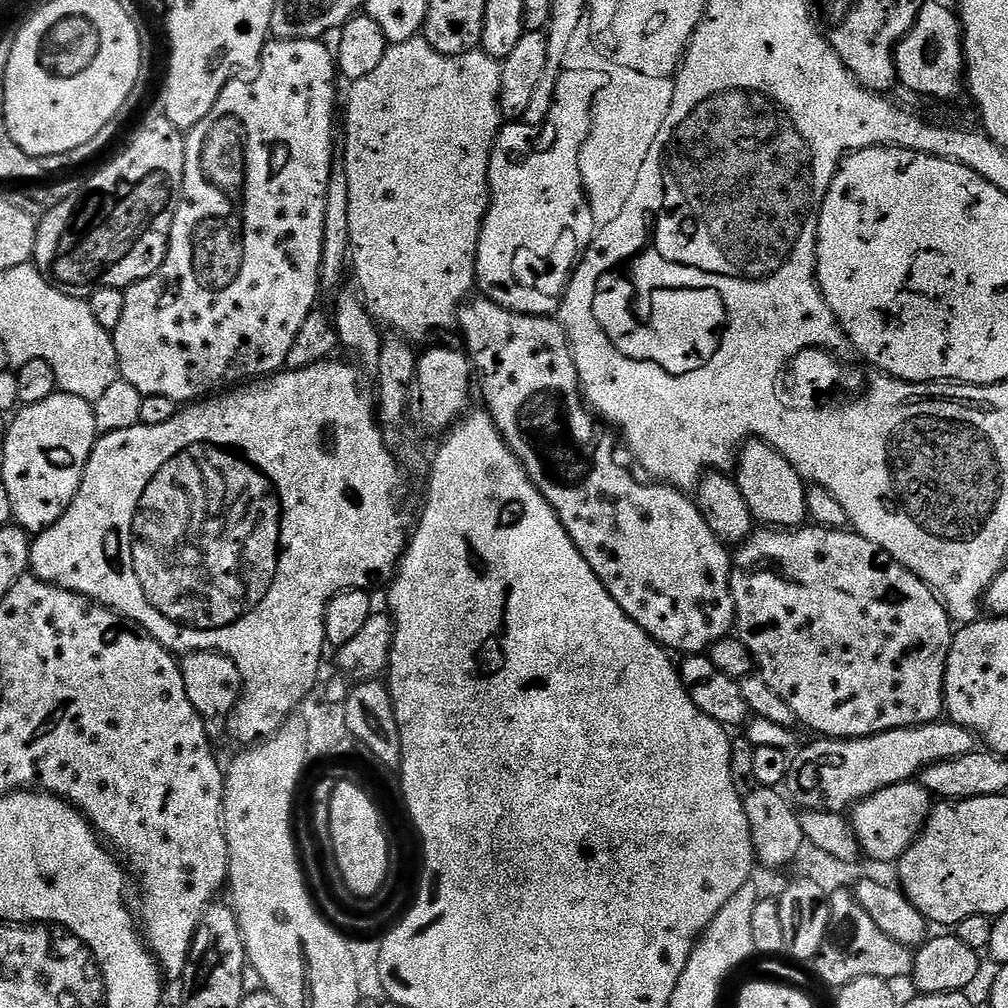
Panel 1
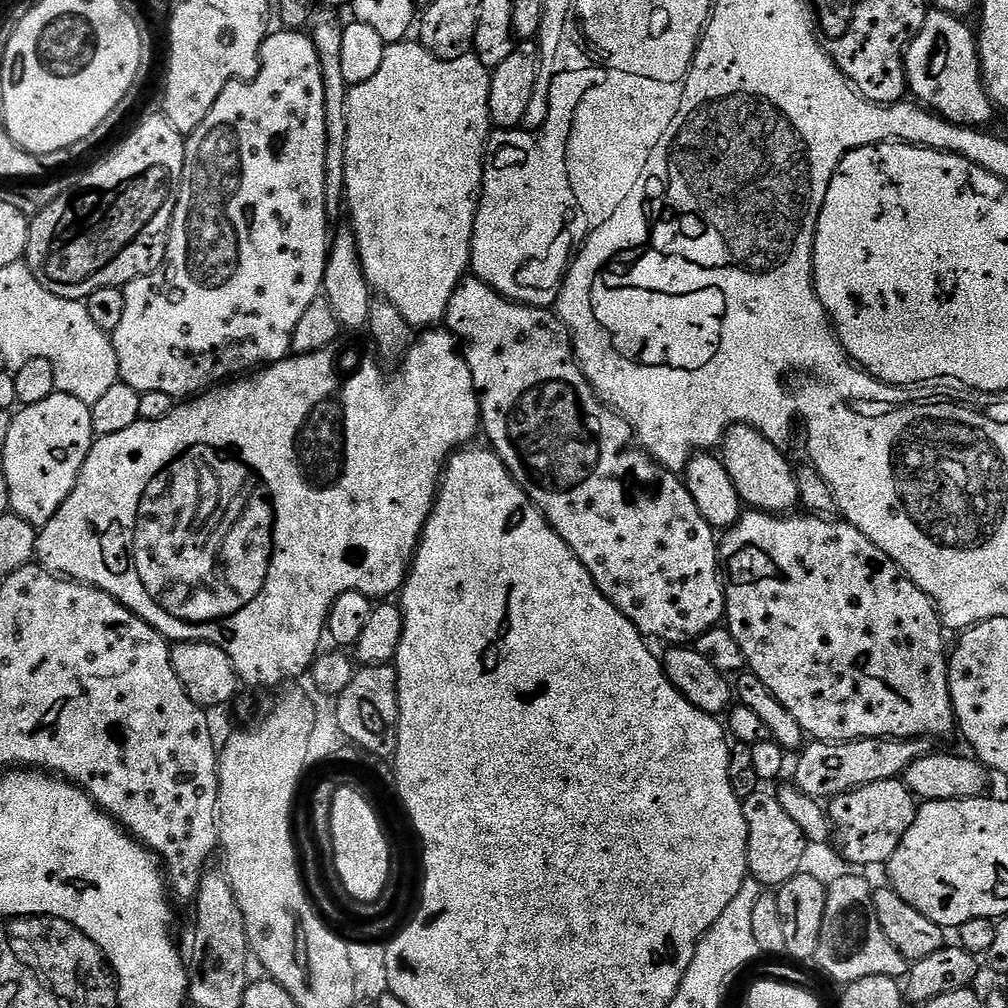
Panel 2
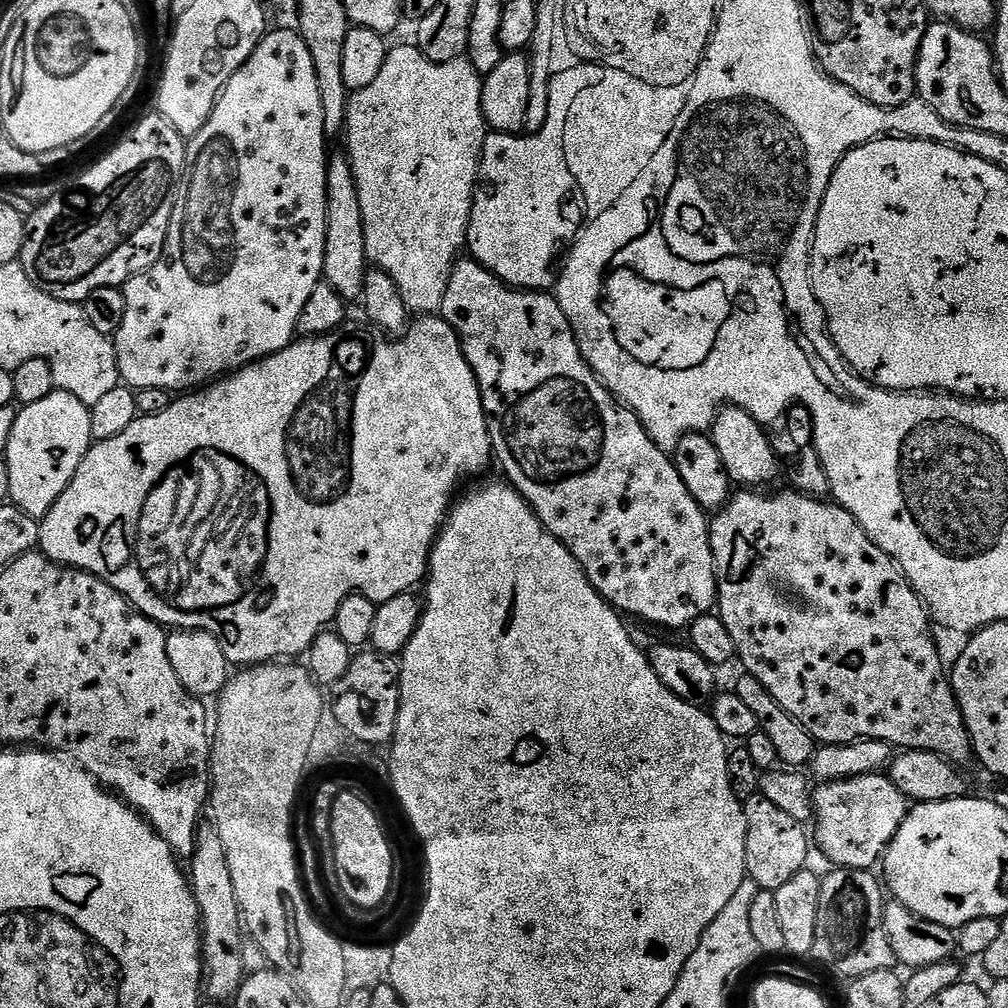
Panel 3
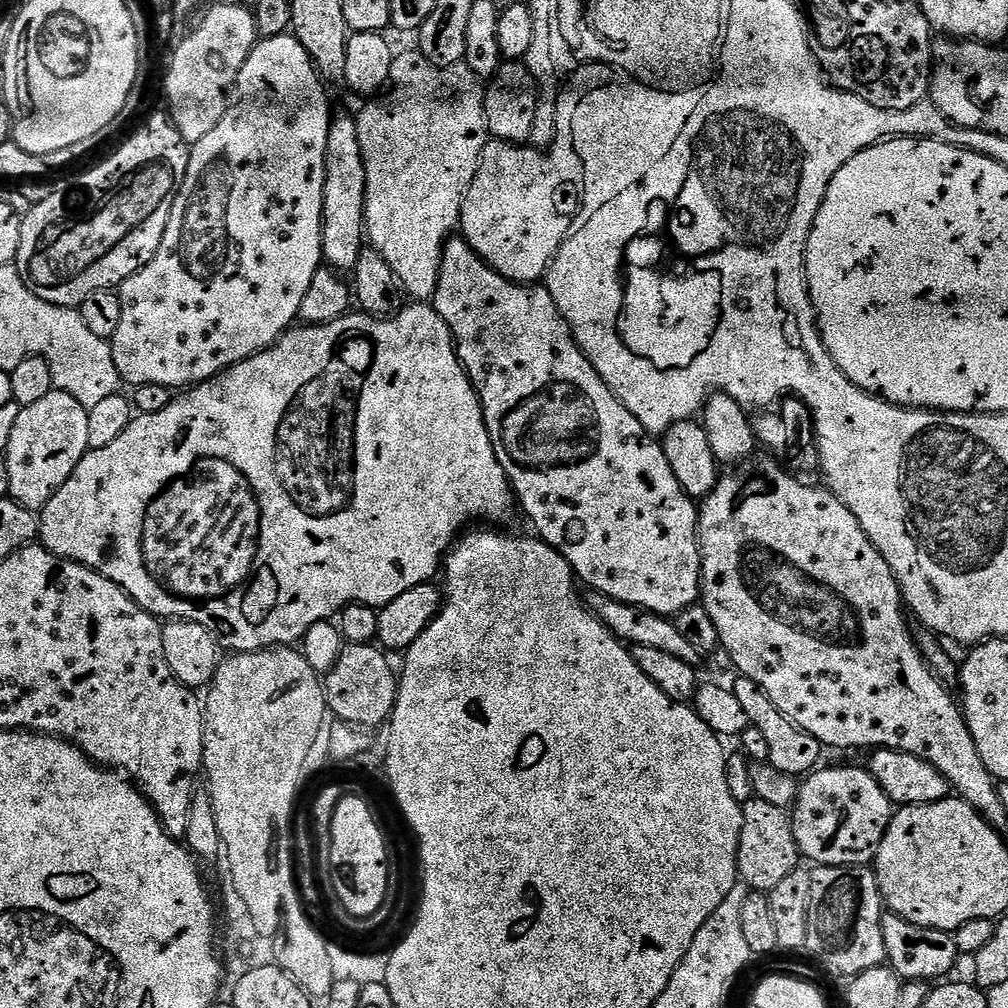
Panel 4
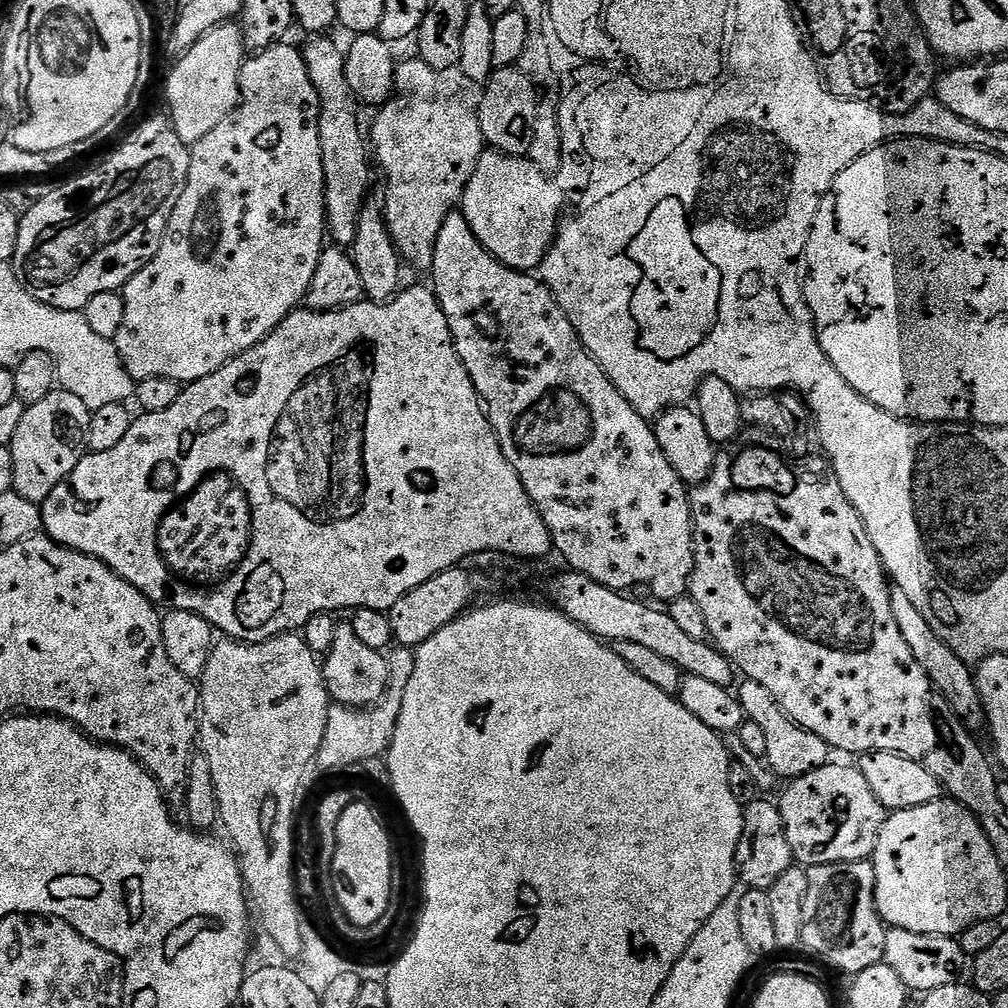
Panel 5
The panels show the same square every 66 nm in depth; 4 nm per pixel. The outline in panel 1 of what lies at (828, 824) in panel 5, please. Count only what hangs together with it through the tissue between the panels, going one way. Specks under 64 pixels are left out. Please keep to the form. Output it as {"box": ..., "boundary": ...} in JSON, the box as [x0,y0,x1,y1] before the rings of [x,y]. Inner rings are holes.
{"box":[850,782,934,862],"boundary":[[[918,782],[907,784],[895,784],[886,786],[886,790],[878,790],[870,794],[865,800],[861,800],[850,812],[850,823],[856,841],[860,846],[860,851],[869,860],[878,862],[896,862],[900,855],[914,843],[920,831],[924,828],[924,823],[928,821],[928,816],[934,807],[934,797]]]}

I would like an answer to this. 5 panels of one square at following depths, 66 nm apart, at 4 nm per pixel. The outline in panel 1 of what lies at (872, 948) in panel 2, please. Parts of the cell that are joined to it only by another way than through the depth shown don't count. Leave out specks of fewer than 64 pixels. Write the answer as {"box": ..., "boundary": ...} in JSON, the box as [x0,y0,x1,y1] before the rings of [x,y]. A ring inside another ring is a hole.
{"box":[814,891,913,990],"boundary":[[[838,891],[830,896],[830,926],[828,927],[828,939],[822,946],[819,956],[814,961],[816,972],[824,984],[829,984],[832,990],[839,990],[846,987],[850,982],[858,978],[882,978],[889,982],[897,982],[903,978],[911,977],[913,949],[896,944],[874,923],[874,918],[862,910],[862,906],[856,901],[851,891]]]}

